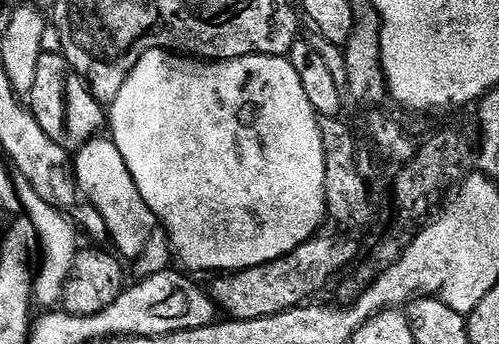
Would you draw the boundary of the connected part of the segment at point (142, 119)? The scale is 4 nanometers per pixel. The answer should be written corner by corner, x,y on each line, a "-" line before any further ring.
153,48
139,56
125,73
120,94
116,94
113,104
108,108
108,132
120,150
124,162
128,162
128,170
136,182
136,190
140,190
140,198
144,198
149,215
151,212
158,219
155,221
165,228
166,235
170,237
173,255
182,259
181,267
191,268
186,269
191,273
229,274
261,264
270,264
289,252
295,252
304,241
315,239
317,232
314,231
321,226
322,220
327,219
324,190
326,155
318,125
319,119
312,102
308,102
308,94
304,94
304,86
300,86
300,74
292,70
287,57
241,56
235,60
207,62
173,50

